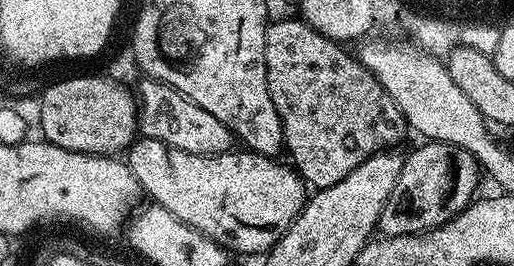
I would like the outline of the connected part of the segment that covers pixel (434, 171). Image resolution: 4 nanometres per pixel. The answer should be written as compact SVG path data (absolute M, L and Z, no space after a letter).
M427 140L422 144L424 146L403 158L397 184L393 184L393 192L379 217L377 230L380 235L397 238L401 234L434 230L458 216L476 197L481 167L474 155L438 140Z

